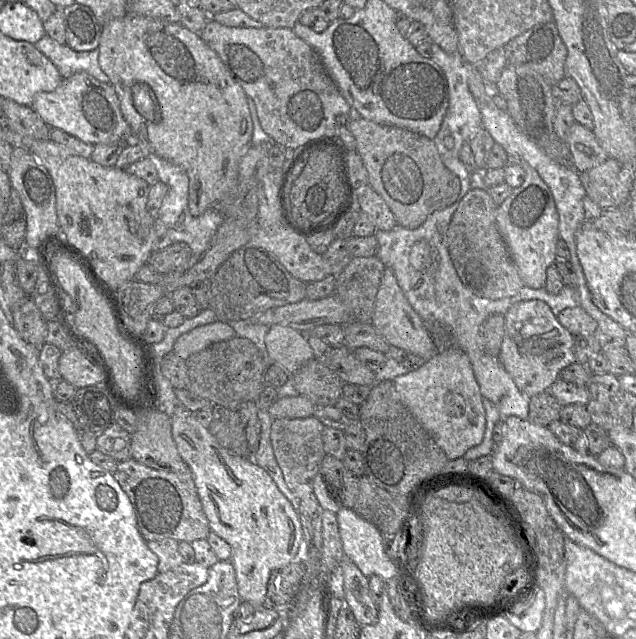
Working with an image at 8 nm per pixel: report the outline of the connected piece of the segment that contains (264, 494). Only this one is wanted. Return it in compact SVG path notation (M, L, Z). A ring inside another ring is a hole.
M182 404L178 405L171 416L171 427L178 452L192 472L210 531L231 546L230 561L235 570L241 600L250 603L254 608L262 608L272 571L280 571L296 561L301 567L309 565L309 545L297 510L279 490L269 474L258 466L252 457L240 457L230 453Z

